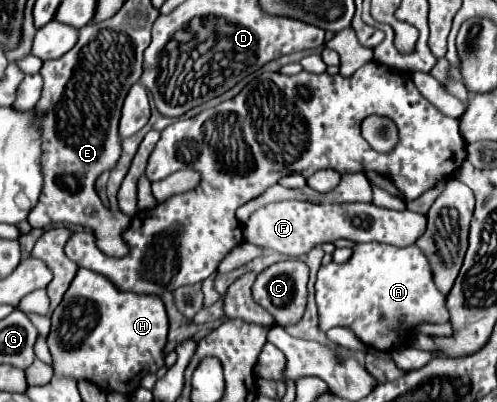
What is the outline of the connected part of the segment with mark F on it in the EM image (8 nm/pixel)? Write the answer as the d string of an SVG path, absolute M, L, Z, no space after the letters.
M278 201L270 203L244 223L246 243L258 245L262 249L272 249L288 257L300 257L322 243L332 243L336 239L350 239L354 243L388 243L394 247L408 247L416 243L426 231L426 217L412 211L392 211L382 209L372 203L336 203L318 205L308 201Z

